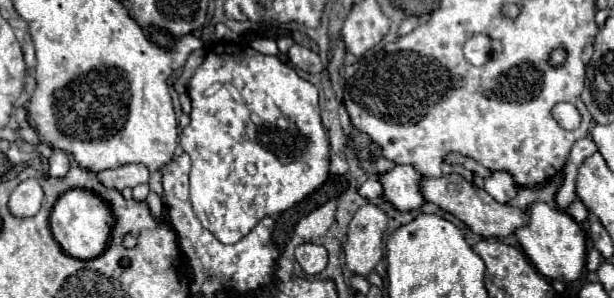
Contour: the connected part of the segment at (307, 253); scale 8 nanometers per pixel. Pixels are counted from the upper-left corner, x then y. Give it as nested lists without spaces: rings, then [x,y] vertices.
[[[306,242],[306,244],[300,244],[300,246],[296,248],[294,258],[296,258],[296,262],[300,264],[300,268],[302,268],[306,274],[316,276],[316,274],[320,274],[320,272],[326,268],[328,252],[326,252],[324,246]]]

